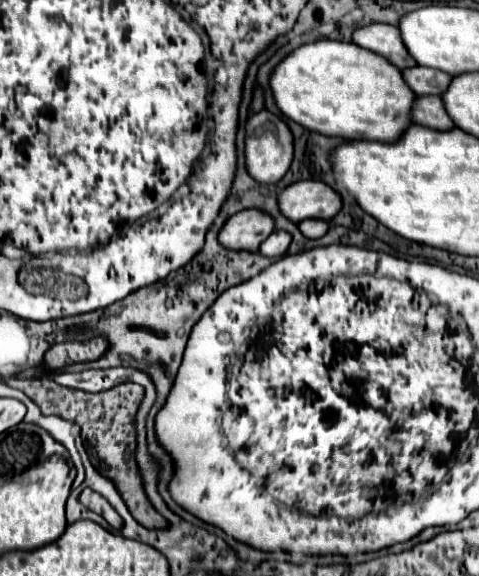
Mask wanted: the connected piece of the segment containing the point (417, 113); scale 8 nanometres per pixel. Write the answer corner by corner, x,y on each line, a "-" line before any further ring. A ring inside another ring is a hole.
437,95
417,97
413,107
413,123
429,127
429,129
437,129
437,131
449,131
455,127
455,123
445,111
443,99

